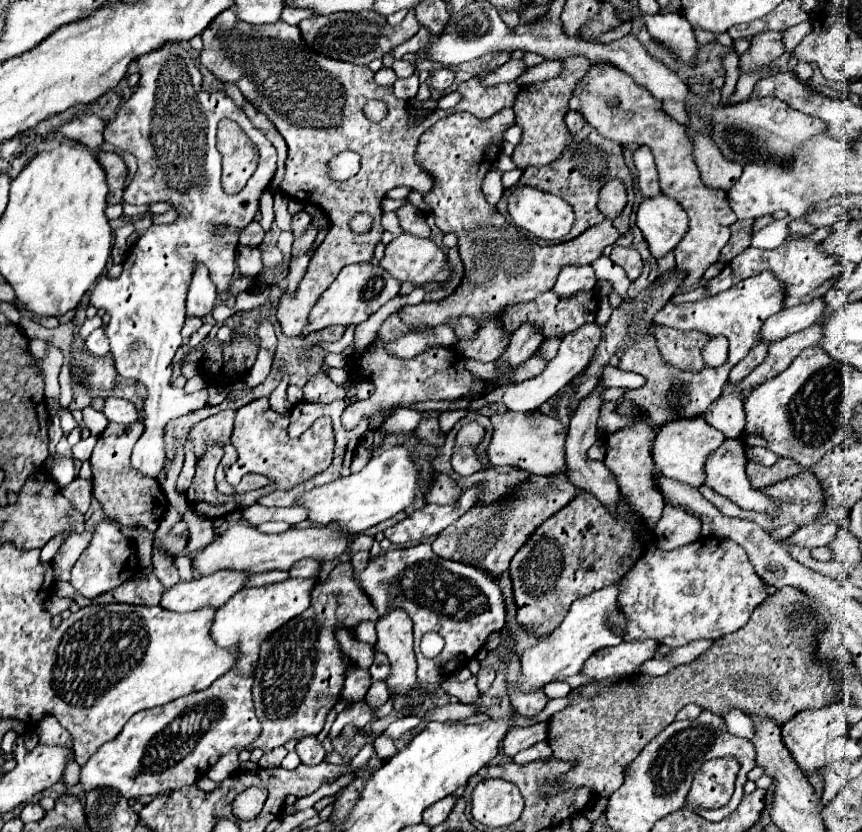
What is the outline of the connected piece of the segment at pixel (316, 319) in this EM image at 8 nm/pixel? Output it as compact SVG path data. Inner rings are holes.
M372 264L346 266L338 274L338 278L330 284L330 288L318 298L316 306L310 310L308 324L304 326L300 336L314 334L314 332L334 326L334 324L358 326L360 322L368 320L368 316L374 314L380 306L384 306L390 298L394 298L398 294L398 288L400 288L400 282L392 280L392 276L388 276L388 272L384 272L384 268L380 268L380 266L372 266Z

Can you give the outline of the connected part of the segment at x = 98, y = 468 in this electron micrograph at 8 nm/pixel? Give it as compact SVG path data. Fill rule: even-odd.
M108 424L108 428L98 438L98 444L94 446L94 452L90 456L92 464L92 494L102 504L106 516L122 526L146 526L150 532L156 532L160 518L164 516L168 508L168 500L160 484L142 474L136 472L130 466L130 454L134 444L144 432L144 424Z

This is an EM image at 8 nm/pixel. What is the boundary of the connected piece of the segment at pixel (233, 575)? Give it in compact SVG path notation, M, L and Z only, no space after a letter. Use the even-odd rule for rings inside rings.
M214 572L212 576L202 576L200 580L190 580L190 582L178 582L176 586L172 586L170 590L164 592L160 606L164 610L172 610L172 612L194 612L200 608L220 608L230 596L234 596L240 588L240 584L244 584L244 580L248 578L248 574L240 576L240 572Z

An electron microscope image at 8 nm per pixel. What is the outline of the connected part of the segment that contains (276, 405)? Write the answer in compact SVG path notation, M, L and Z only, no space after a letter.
M284 378L284 380L280 382L280 386L278 386L278 388L272 392L272 396L270 396L270 408L276 410L276 412L280 412L280 414L290 412L290 408L292 408L292 404L290 404L288 398L286 398L286 388L288 388L288 380Z

